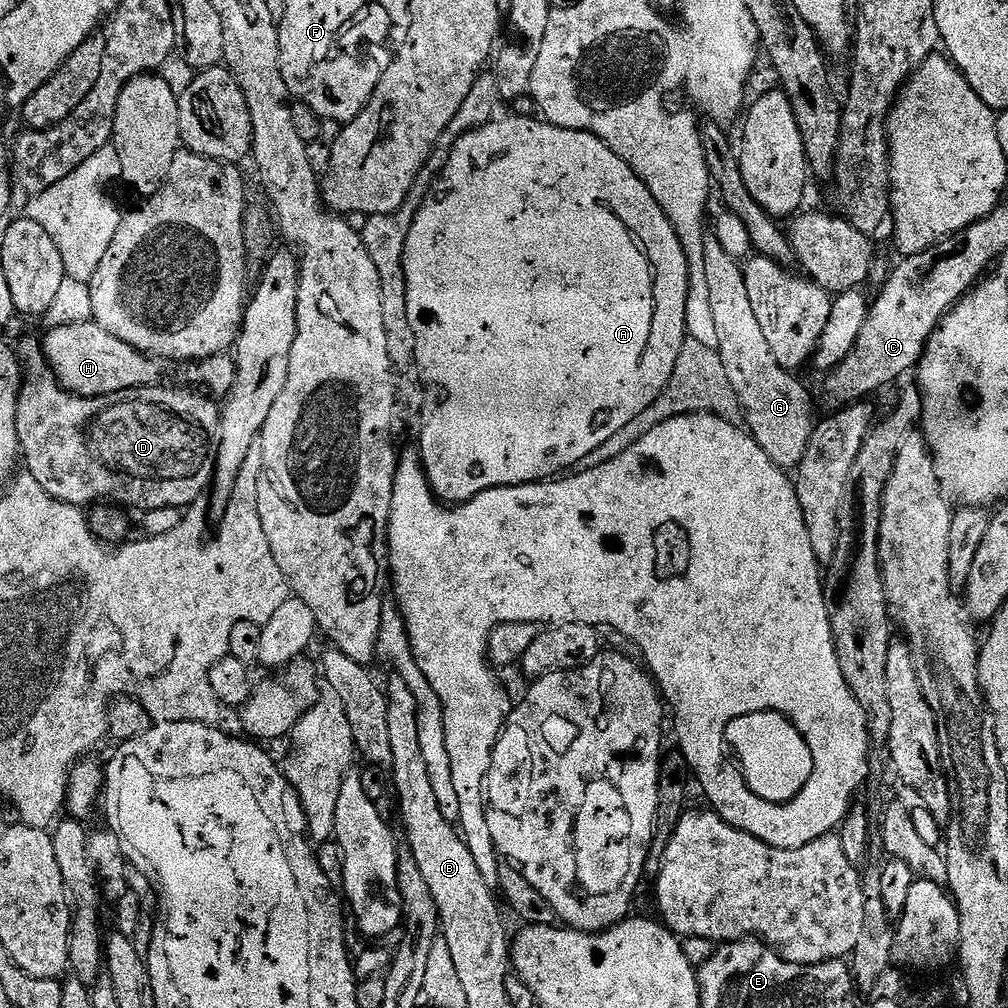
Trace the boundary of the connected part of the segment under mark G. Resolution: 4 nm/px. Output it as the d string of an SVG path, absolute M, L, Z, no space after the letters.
M708 238L704 241L704 265L712 317L718 333L716 352L722 358L722 366L726 366L726 378L730 378L730 386L734 386L738 394L738 402L744 407L747 431L779 468L796 470L813 432L812 396L796 377L799 375L782 367L778 358L774 358L774 350L766 343L766 334L746 291L741 261L730 258L715 238Z

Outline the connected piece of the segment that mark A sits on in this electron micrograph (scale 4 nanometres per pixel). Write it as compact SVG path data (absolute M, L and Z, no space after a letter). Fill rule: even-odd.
M535 115L503 116L470 130L454 142L450 162L446 162L442 174L433 184L414 218L414 226L410 226L410 238L406 238L406 314L412 332L412 348L416 351L416 364L424 379L418 451L432 492L437 500L449 506L464 504L491 488L539 484L575 469L586 454L598 450L602 442L618 434L626 422L638 418L650 402L660 397L674 374L674 362L678 362L678 354L682 354L686 339L688 259L674 226L670 226L670 218L666 218L662 206L654 202L654 194L646 190L642 178L638 178L638 174L634 174L634 170L626 166L614 150L588 132L559 128ZM616 208L631 212L631 218L642 227L652 228L652 260L644 253L643 246L636 241L635 234L628 229L627 222L619 216ZM584 356L600 364L621 364L632 372L584 372Z

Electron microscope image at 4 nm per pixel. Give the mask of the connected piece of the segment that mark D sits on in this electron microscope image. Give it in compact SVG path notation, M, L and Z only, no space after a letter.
M32 336L26 337L21 342L20 348L18 344L18 355L23 376L20 385L20 397L16 403L16 425L18 426L18 438L20 439L20 452L22 453L23 463L24 460L28 463L27 475L34 477L38 482L38 486L42 486L42 490L46 490L46 494L50 494L67 504L96 506L101 502L111 502L113 505L123 506L125 509L141 508L140 512L145 514L163 508L187 509L201 499L200 495L203 492L205 495L209 491L216 470L216 449L218 447L220 417L222 415L221 405L211 395L200 390L193 390L188 386L168 389L164 389L164 386L149 386L122 390L118 394L110 394L109 396L75 396L73 392L68 392L65 388L60 387L60 381L56 379L55 373L52 372L52 367L44 356L44 345L39 339L36 338L35 340Z

